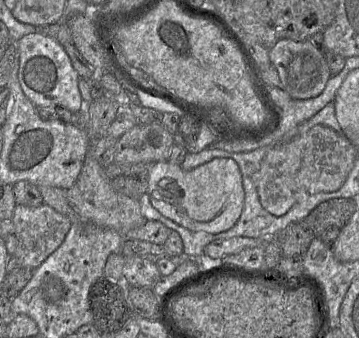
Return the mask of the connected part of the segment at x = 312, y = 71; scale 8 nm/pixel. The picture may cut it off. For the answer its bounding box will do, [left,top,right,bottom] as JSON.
[269,39,332,100]

